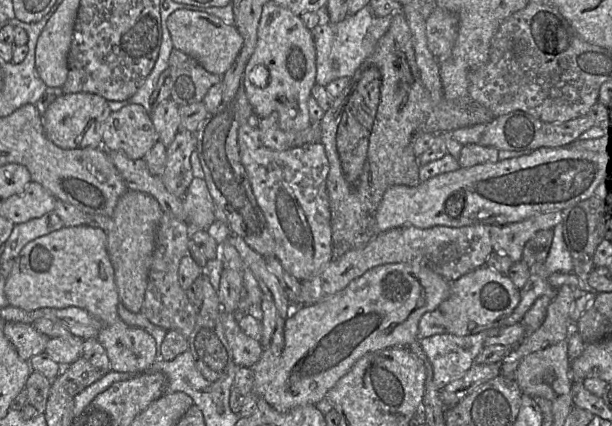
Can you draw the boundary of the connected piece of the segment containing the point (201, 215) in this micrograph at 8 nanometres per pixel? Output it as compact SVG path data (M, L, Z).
M193 178L183 198L183 207L192 230L207 230L216 221L215 203L204 179Z

